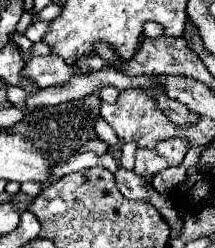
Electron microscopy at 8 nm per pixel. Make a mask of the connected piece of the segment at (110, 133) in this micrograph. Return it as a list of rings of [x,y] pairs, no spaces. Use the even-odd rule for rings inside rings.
[[[99,117],[99,119],[97,119],[97,135],[99,135],[103,141],[109,141],[113,147],[121,149],[121,145],[119,145],[119,139],[117,139],[115,131],[113,131],[113,129],[109,129],[109,125],[105,123],[105,119],[103,119],[103,117]]]

